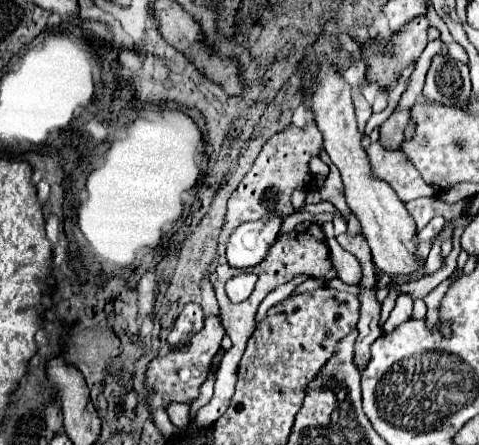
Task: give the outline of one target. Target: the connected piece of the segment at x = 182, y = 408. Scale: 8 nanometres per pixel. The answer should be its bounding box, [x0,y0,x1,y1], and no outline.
[167,405,189,429]

